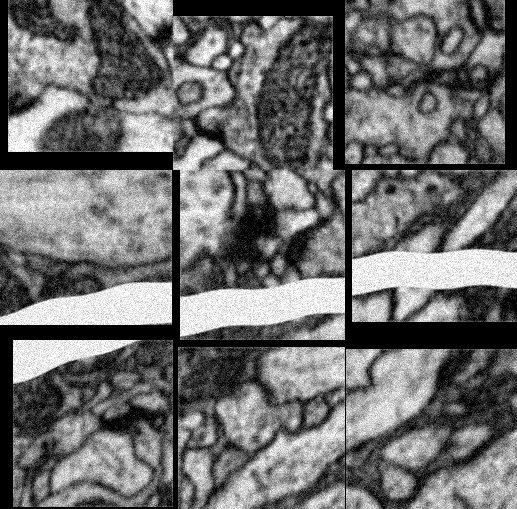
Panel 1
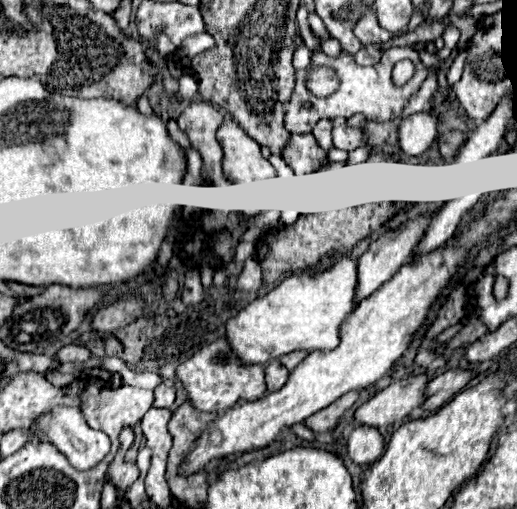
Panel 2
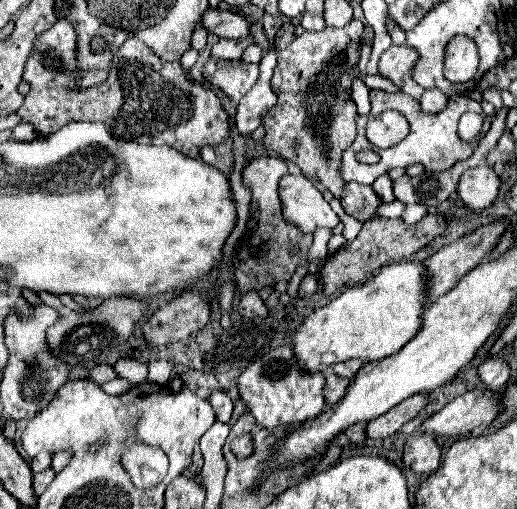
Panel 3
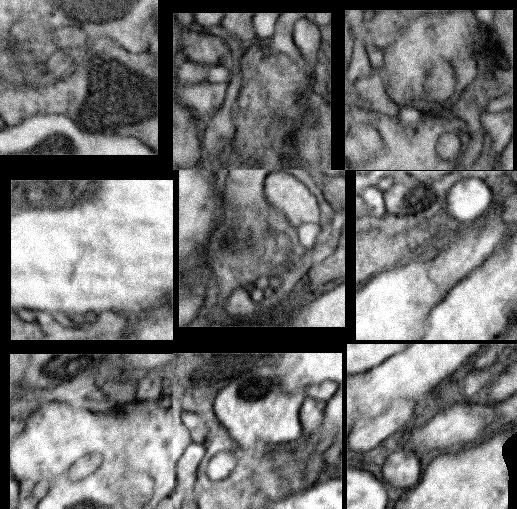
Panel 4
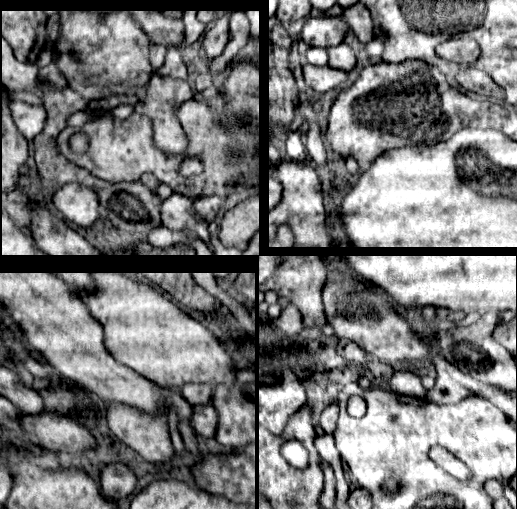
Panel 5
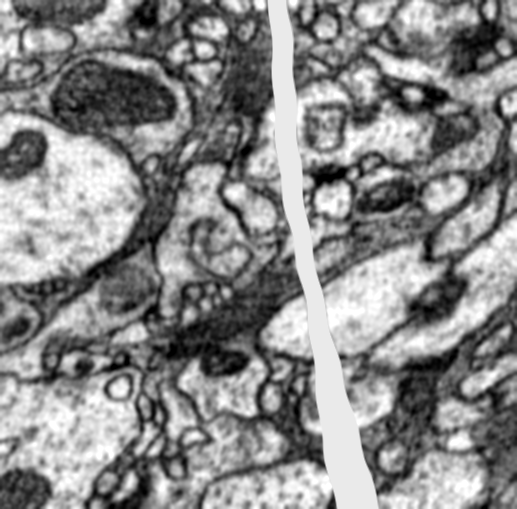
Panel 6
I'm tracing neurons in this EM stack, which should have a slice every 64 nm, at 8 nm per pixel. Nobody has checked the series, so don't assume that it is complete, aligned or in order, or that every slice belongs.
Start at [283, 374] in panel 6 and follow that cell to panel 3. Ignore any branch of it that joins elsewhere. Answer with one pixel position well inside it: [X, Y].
[349, 369]

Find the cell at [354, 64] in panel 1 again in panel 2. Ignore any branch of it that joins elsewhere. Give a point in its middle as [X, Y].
[316, 24]

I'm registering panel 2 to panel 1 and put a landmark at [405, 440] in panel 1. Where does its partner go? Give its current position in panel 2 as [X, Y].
[370, 401]

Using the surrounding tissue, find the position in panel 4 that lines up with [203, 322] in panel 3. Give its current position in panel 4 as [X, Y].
[188, 317]

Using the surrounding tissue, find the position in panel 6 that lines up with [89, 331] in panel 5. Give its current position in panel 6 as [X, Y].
[421, 310]

